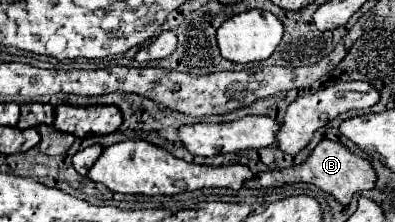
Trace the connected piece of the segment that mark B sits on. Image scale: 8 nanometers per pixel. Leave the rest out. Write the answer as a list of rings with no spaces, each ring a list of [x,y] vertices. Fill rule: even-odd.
[[[321,139],[319,145],[309,153],[307,161],[301,165],[293,165],[287,169],[273,169],[273,171],[265,171],[265,173],[257,173],[253,179],[245,181],[245,187],[249,189],[259,189],[259,187],[277,187],[283,183],[313,183],[315,187],[323,189],[325,193],[333,195],[339,203],[349,205],[351,197],[357,191],[365,191],[365,189],[373,189],[375,185],[375,171],[371,167],[371,163],[363,157],[353,155],[347,147],[343,147],[337,141],[329,141],[329,139]]]

